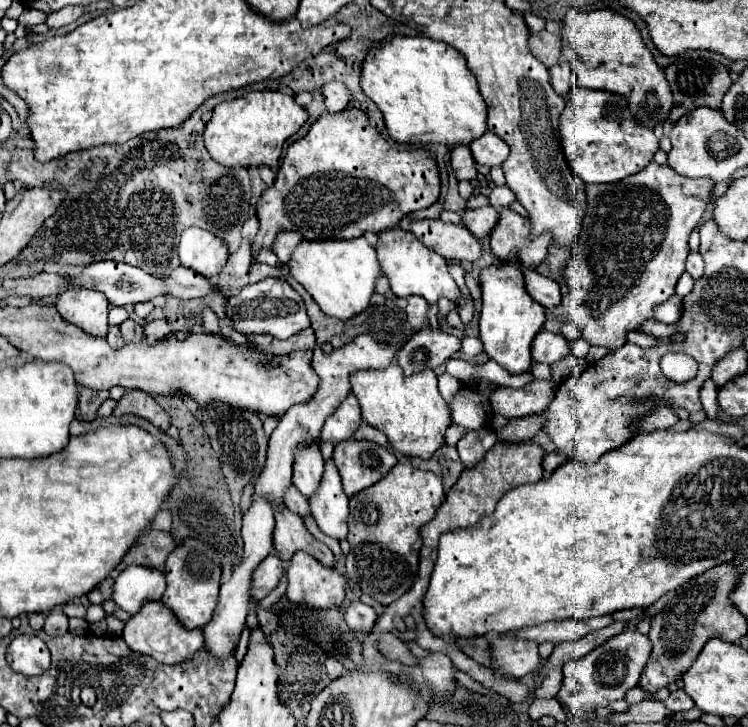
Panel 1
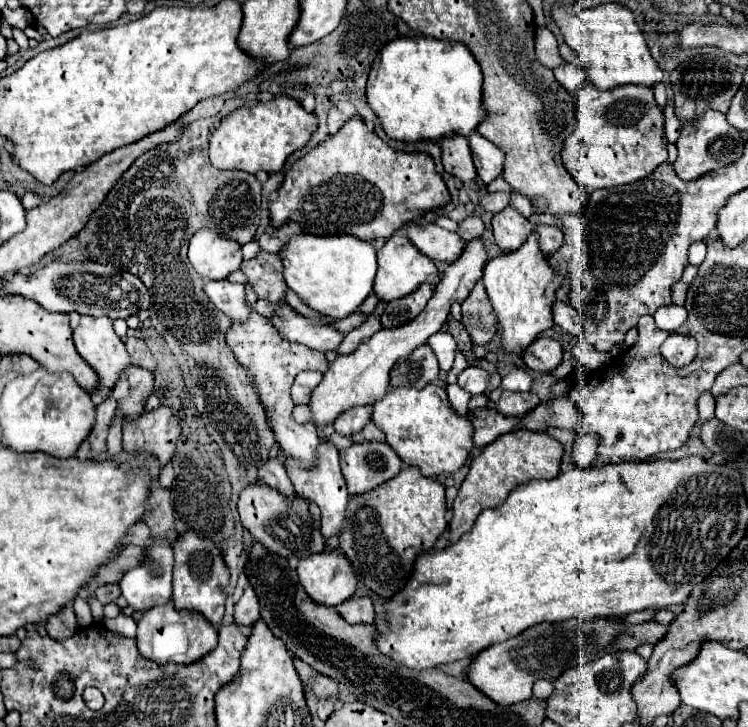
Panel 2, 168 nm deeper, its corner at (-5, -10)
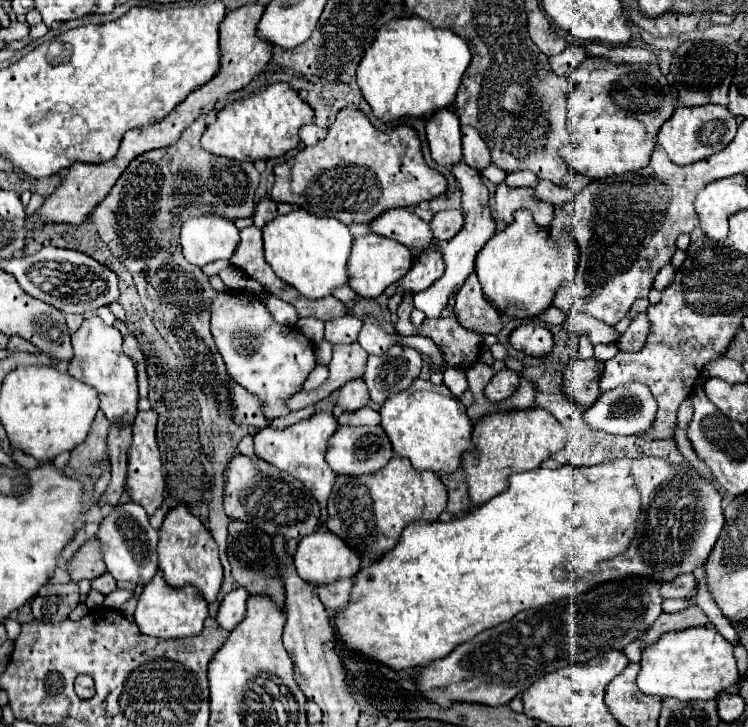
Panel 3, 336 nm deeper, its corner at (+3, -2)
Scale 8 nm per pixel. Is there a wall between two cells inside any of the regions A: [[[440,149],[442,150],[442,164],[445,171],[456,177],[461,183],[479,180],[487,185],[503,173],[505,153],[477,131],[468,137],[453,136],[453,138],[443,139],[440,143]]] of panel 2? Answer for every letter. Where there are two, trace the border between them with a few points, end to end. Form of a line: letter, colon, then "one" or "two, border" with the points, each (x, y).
A: two, border (468, 137), (470, 154), (478, 179)

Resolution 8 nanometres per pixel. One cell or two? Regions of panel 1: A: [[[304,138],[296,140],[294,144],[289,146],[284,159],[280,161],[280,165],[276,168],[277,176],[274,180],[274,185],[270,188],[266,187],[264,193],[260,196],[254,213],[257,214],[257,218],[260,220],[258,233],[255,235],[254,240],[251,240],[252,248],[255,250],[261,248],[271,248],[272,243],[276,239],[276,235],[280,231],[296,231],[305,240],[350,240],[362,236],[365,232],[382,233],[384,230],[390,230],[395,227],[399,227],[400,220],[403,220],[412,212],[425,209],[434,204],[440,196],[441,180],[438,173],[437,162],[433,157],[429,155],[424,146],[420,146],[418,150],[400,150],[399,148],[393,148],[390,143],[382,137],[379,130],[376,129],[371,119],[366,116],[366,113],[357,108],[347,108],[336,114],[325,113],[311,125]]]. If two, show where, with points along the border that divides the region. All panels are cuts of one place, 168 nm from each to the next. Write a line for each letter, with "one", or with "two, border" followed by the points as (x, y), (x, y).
A: one

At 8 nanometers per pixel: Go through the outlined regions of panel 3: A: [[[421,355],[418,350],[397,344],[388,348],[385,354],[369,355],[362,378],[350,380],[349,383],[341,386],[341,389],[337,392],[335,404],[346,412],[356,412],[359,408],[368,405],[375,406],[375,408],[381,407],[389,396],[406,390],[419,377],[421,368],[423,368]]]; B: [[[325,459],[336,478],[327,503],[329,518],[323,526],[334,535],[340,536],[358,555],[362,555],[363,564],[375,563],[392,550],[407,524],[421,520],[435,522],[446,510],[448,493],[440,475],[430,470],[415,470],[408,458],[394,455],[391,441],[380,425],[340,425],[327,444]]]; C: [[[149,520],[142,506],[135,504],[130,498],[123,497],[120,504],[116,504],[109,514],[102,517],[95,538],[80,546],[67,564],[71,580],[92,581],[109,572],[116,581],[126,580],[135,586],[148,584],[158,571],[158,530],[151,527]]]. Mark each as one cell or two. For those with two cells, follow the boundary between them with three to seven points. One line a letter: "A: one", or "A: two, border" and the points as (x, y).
A: two, border (362, 378), (367, 386), (369, 402), (371, 404)
B: two, border (394, 455), (385, 465), (371, 473), (360, 473), (358, 475), (340, 473), (336, 475)
C: two, border (95, 538), (99, 544), (100, 554), (107, 571)

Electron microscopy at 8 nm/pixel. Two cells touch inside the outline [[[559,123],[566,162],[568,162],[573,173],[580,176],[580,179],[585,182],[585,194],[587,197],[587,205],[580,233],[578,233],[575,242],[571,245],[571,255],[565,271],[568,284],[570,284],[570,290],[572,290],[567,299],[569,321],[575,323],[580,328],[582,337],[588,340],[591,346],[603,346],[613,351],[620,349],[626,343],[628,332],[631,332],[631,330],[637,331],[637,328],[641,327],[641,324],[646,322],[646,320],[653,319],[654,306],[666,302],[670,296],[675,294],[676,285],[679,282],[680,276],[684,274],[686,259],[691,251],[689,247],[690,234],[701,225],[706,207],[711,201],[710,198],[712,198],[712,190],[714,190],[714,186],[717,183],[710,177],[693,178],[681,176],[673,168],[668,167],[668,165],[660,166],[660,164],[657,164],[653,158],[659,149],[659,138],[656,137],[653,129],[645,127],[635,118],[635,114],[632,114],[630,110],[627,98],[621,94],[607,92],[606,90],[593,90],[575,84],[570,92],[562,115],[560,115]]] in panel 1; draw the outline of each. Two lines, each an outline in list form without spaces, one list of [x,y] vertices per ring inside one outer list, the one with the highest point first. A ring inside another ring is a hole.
[[[575,84],[560,115],[559,123],[566,162],[585,185],[616,182],[627,176],[633,176],[648,166],[659,149],[659,138],[656,137],[653,129],[645,127],[635,118],[627,98],[606,90],[593,90]]]
[[[652,159],[646,168],[633,176],[616,182],[586,185],[584,219],[571,245],[565,274],[572,290],[567,299],[569,321],[580,328],[582,337],[591,346],[603,346],[610,351],[620,349],[627,341],[627,333],[637,331],[646,320],[653,319],[654,306],[675,294],[691,251],[690,234],[701,225],[716,184],[710,177],[681,176],[668,165],[660,166]]]

